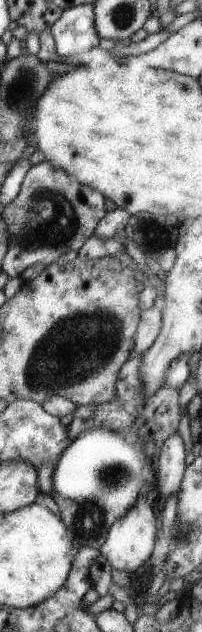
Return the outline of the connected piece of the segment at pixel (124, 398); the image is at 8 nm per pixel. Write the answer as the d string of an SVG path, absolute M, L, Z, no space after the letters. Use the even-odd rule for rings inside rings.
M135 357L129 358L123 363L117 373L115 394L111 397L111 400L99 404L77 405L75 407L72 412L71 423L68 425L68 430L66 430L69 441L75 440L79 433L87 429L105 426L105 428L117 430L117 428L128 427L134 422L139 408L143 406L142 389L140 388L142 382L138 373L141 361L141 357Z

